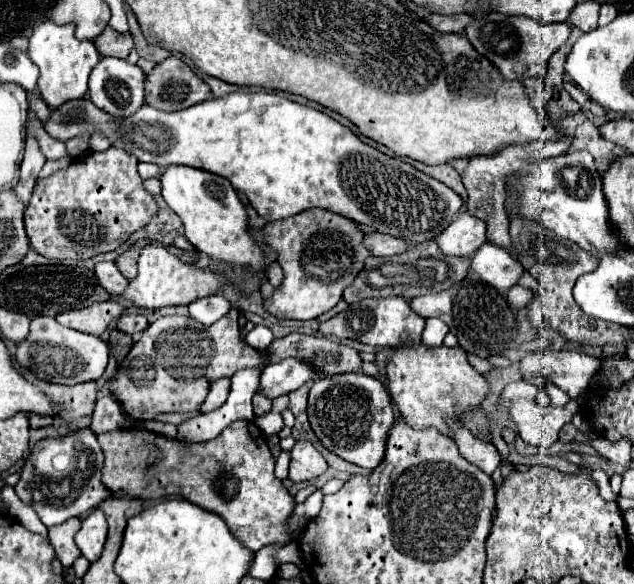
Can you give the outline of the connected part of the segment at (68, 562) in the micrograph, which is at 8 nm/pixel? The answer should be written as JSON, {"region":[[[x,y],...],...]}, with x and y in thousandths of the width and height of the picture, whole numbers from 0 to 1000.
{"region":[[[110,887],[98,897],[79,901],[76,904],[76,918],[79,918],[79,932],[85,935],[98,969],[114,969],[114,962],[126,952],[126,942],[117,928],[117,914],[126,904],[126,890],[123,887]]]}

